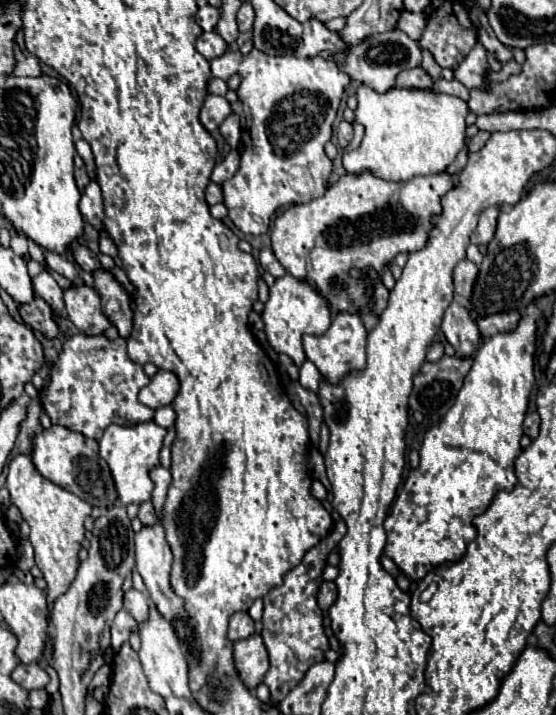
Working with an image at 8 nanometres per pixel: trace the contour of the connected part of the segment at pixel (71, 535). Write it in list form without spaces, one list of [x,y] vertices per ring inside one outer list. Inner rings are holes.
[[[16,454],[8,466],[6,488],[10,492],[12,504],[20,510],[22,518],[30,526],[30,544],[34,546],[36,566],[42,570],[48,582],[48,604],[52,604],[66,588],[72,584],[78,568],[78,552],[84,540],[84,520],[90,516],[92,506],[80,500],[76,494],[52,484],[42,478],[42,474],[34,468],[32,458],[28,454]]]

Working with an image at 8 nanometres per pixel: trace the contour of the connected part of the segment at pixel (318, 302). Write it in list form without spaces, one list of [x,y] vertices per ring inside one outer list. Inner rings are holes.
[[[286,274],[276,280],[276,284],[270,288],[270,298],[262,312],[264,332],[270,348],[278,354],[288,354],[296,366],[302,366],[302,362],[306,360],[302,348],[302,336],[304,334],[320,336],[330,326],[330,320],[332,320],[332,310],[328,306],[328,300],[320,296],[320,292],[308,280],[298,280],[292,274]]]

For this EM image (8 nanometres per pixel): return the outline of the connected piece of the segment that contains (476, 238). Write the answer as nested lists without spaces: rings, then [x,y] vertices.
[[[490,208],[480,216],[480,224],[476,228],[476,234],[472,236],[474,244],[488,244],[494,238],[496,216],[498,216],[498,208]]]

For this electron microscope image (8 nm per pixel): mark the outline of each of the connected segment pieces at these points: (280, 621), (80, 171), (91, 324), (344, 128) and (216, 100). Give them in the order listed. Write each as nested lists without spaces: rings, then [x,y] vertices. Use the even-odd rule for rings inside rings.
[[[340,520],[336,530],[326,540],[314,546],[296,568],[286,572],[282,586],[272,588],[264,596],[262,638],[270,656],[270,670],[264,676],[264,684],[270,688],[272,696],[286,696],[304,678],[312,664],[324,660],[324,652],[328,650],[328,638],[322,628],[322,610],[316,604],[316,594],[322,584],[322,568],[326,564],[326,556],[336,548],[344,532],[346,526]]]
[[[76,156],[76,158],[74,158],[74,164],[76,164],[76,184],[78,184],[78,188],[80,188],[80,190],[84,190],[84,188],[88,186],[88,182],[90,182],[88,172],[86,172],[84,162],[82,162],[82,158],[80,158],[80,156]]]
[[[82,282],[76,284],[76,288],[64,290],[64,304],[72,324],[86,336],[104,334],[104,330],[112,326],[102,314],[102,306],[94,288],[84,286]]]
[[[340,122],[340,126],[338,126],[338,144],[340,144],[340,148],[348,146],[348,142],[352,140],[352,134],[354,134],[352,124],[350,122]]]
[[[208,94],[206,102],[204,102],[202,110],[200,110],[200,122],[204,124],[204,128],[212,130],[212,128],[218,128],[228,114],[232,114],[230,102],[224,96]]]

